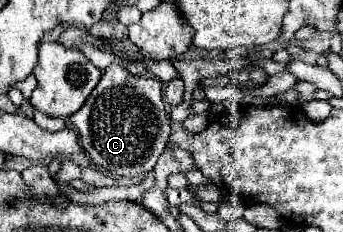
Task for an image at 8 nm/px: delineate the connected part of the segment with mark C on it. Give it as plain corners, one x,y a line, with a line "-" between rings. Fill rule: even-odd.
116,64
104,70
86,104
74,112
70,120
78,130
82,148
98,168
130,178
140,178
152,172
170,136
168,114
162,100
162,82
152,76
132,76

